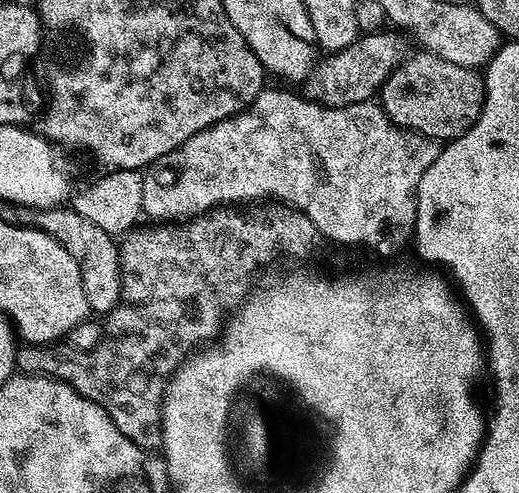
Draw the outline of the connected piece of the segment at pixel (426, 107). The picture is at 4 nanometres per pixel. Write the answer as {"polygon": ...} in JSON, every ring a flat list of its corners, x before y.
{"polygon":[[427,50,401,60,380,87,378,103,400,128,431,136,437,142,466,134,484,108,484,77,479,71,446,62]]}

